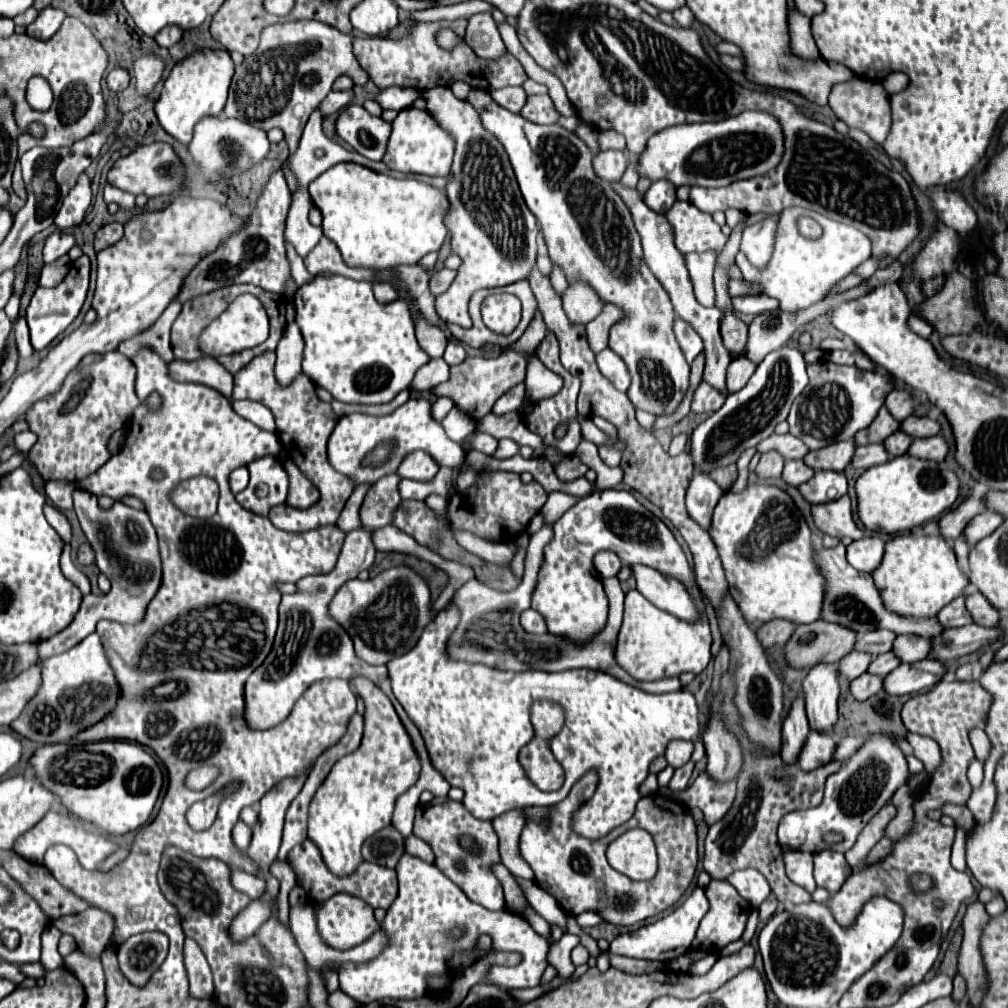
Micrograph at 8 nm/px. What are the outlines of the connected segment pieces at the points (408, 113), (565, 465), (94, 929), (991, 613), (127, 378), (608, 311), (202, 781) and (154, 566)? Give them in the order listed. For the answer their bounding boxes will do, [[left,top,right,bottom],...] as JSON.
[[383,108,455,176],[555,454,588,482],[53,908,113,956],[965,592,999,628],[25,350,139,482],[585,304,623,354],[185,766,217,790],[73,488,161,622]]

